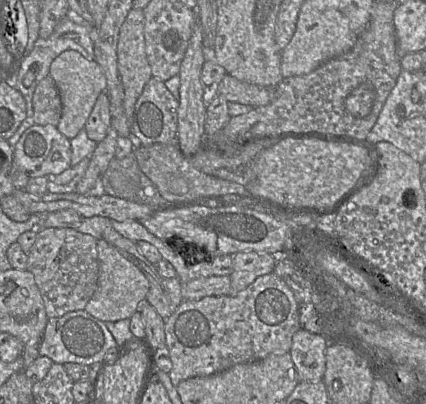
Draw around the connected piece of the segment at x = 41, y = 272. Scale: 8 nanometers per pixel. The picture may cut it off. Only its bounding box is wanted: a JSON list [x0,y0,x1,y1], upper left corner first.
[27,227,98,319]

